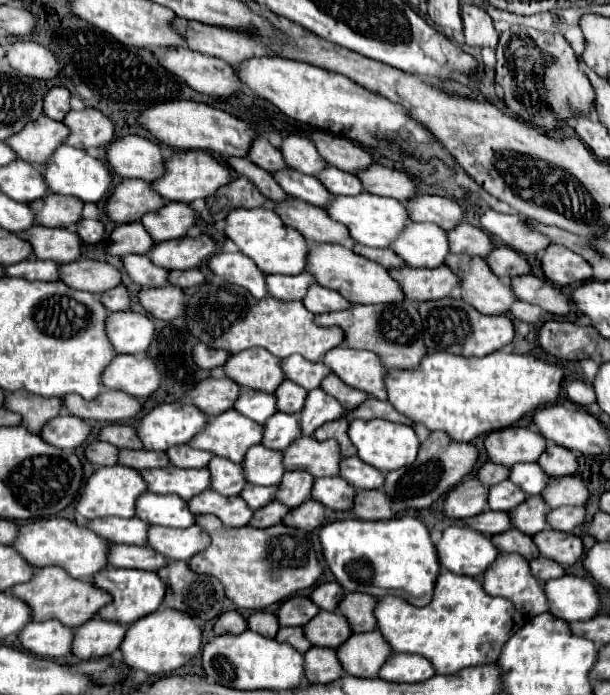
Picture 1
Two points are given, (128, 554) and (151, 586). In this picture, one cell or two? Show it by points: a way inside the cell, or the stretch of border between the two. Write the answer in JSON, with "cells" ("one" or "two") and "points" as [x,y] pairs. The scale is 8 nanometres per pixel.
{"cells":"two","points":[[107,566],[156,572]]}

